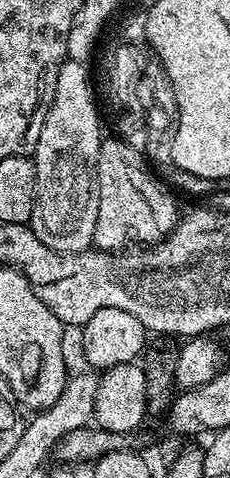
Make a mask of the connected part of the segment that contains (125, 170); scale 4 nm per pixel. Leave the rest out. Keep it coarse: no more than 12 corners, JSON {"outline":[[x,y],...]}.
{"outline":[[131,141],[98,152],[95,249],[173,230],[176,202]]}

